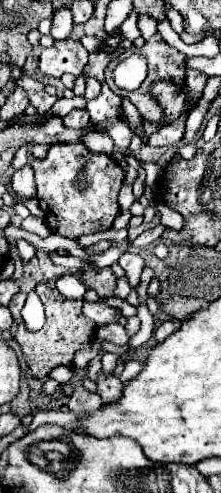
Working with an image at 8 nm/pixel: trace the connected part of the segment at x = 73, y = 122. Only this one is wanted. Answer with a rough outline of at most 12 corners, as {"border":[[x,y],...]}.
{"border":[[72,110],[64,116],[70,128],[86,128],[90,116],[86,110]]}

